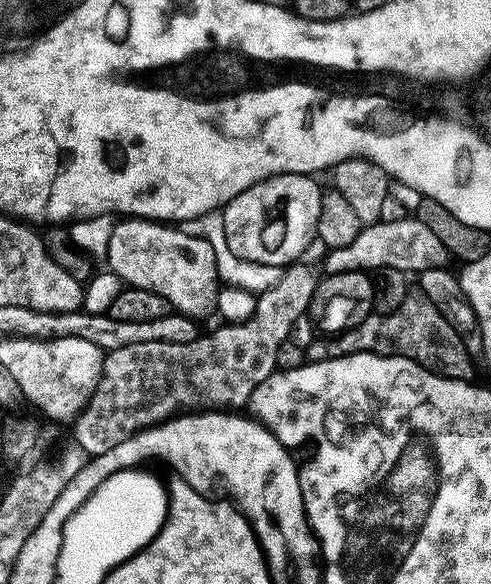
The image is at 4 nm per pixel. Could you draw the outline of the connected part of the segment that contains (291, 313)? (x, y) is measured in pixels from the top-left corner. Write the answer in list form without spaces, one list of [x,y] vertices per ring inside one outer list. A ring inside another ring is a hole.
[[[297,261],[283,268],[278,285],[274,285],[270,289],[259,292],[256,300],[256,308],[248,319],[240,322],[229,322],[224,327],[216,327],[212,332],[202,333],[194,341],[186,341],[185,343],[171,343],[170,341],[142,341],[138,345],[126,345],[122,349],[114,349],[104,355],[104,367],[100,371],[100,380],[96,383],[96,388],[89,395],[87,402],[80,408],[75,416],[74,422],[71,424],[72,435],[75,446],[79,447],[85,456],[101,455],[102,453],[110,453],[110,449],[114,449],[114,445],[118,445],[122,441],[126,441],[131,435],[137,431],[146,431],[149,427],[157,426],[175,416],[177,413],[184,413],[192,409],[240,409],[247,404],[248,399],[254,391],[258,389],[258,385],[262,385],[262,381],[266,381],[266,377],[270,377],[273,371],[277,370],[276,358],[278,357],[278,349],[283,343],[289,342],[292,334],[292,326],[294,321],[298,321],[298,317],[308,315],[312,298],[316,292],[317,280],[312,279],[312,275],[308,272],[307,267],[302,261]]]

